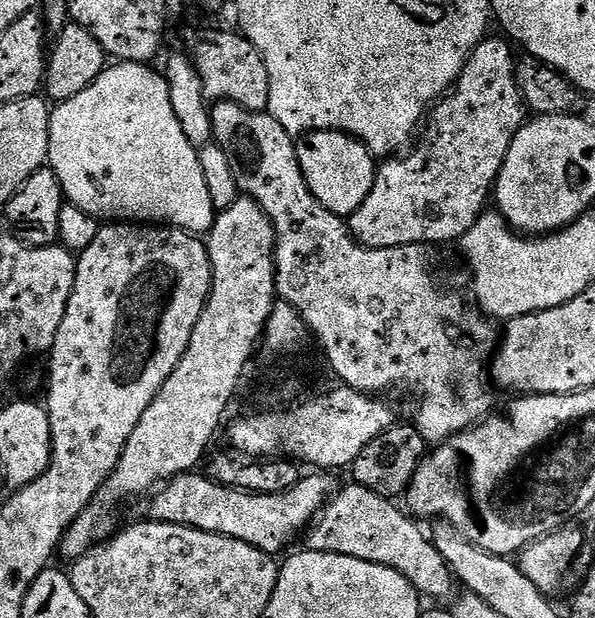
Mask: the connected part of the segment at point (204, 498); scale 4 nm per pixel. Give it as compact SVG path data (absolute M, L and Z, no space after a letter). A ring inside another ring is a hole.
M317 470L312 474L314 476L302 475L299 483L285 492L266 496L244 492L238 488L228 488L225 484L214 482L205 474L174 476L150 502L148 519L163 524L182 524L211 534L239 538L239 542L247 542L264 552L278 554L277 552L283 551L297 535L298 539L308 529L338 491L339 483L337 484L336 478L333 477L336 475L325 470Z

